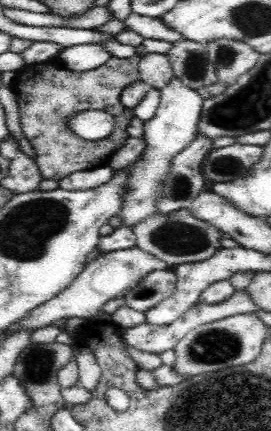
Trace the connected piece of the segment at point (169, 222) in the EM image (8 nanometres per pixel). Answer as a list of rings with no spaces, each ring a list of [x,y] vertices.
[[[180,209],[168,214],[160,214],[158,212],[150,218],[136,223],[132,227],[132,231],[137,237],[137,246],[140,249],[156,256],[171,268],[186,263],[204,261],[212,257],[218,249],[222,248],[220,241],[224,237],[218,228],[208,222],[197,219],[186,209]]]

